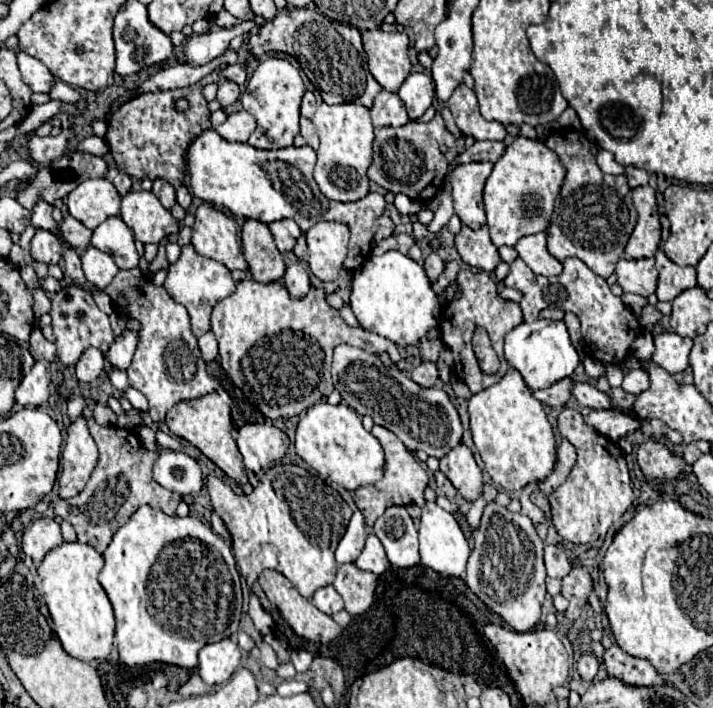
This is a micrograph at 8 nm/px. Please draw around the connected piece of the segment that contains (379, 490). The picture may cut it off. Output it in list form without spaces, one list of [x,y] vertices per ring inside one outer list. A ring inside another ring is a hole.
[[[373,426],[371,434],[379,440],[379,444],[385,450],[385,470],[383,470],[381,480],[355,490],[355,504],[357,504],[357,508],[361,508],[365,512],[367,526],[373,526],[373,522],[393,504],[397,504],[397,506],[409,506],[409,504],[423,506],[423,502],[425,502],[423,490],[427,488],[427,482],[429,482],[427,472],[421,468],[421,464],[415,460],[415,456],[405,448],[405,444],[393,432],[389,432],[383,426]]]

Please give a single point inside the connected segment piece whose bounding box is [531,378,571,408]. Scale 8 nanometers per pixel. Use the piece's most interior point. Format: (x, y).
(556, 396)

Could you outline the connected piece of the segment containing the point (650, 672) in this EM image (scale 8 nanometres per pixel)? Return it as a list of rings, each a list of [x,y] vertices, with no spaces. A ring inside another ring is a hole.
[[[613,644],[611,648],[605,650],[603,664],[605,664],[609,676],[619,678],[625,684],[633,684],[633,686],[665,684],[665,680],[657,674],[657,670],[647,660],[625,654],[617,644]]]

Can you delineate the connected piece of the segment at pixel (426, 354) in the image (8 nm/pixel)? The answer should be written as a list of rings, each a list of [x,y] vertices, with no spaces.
[[[423,340],[423,344],[419,346],[423,360],[425,362],[437,362],[437,354],[439,354],[441,346],[443,346],[441,340]]]

